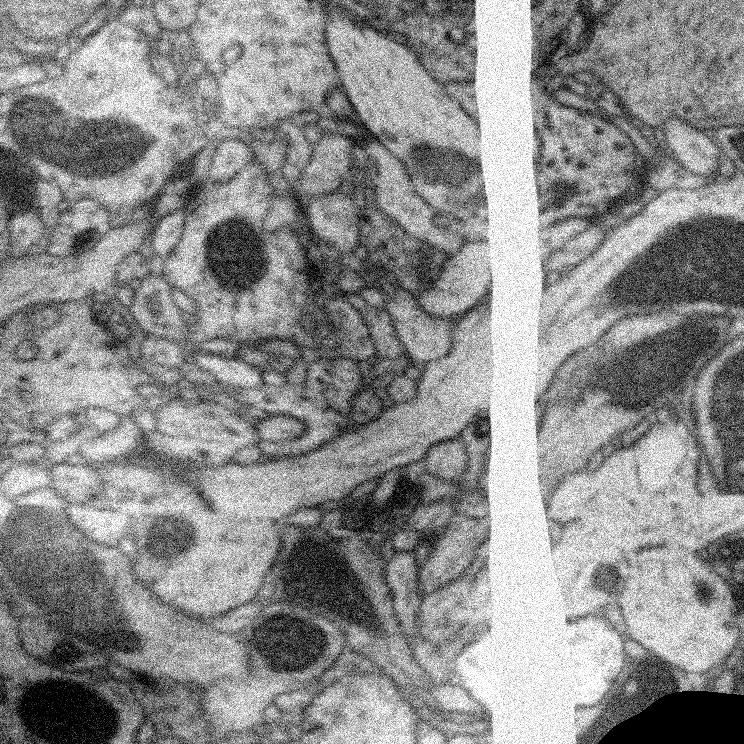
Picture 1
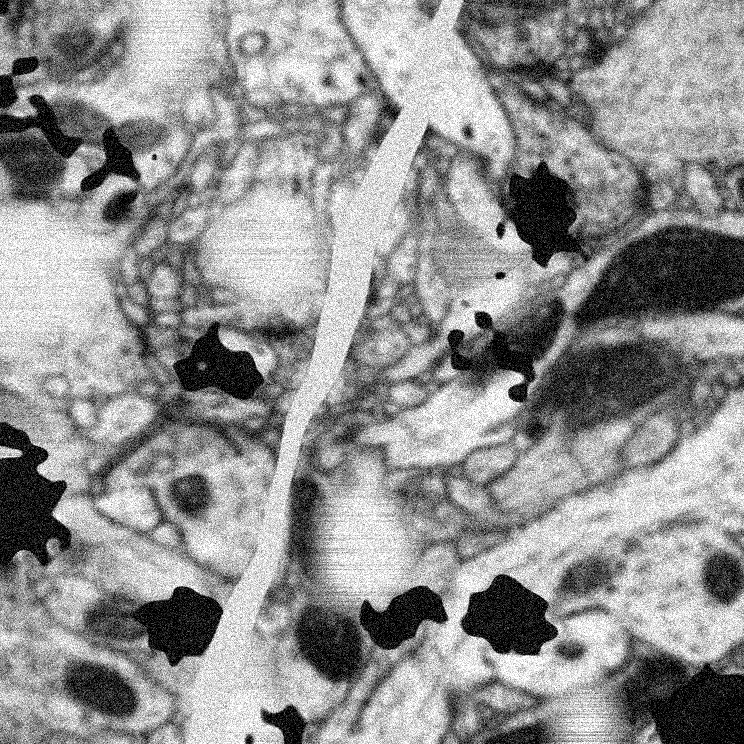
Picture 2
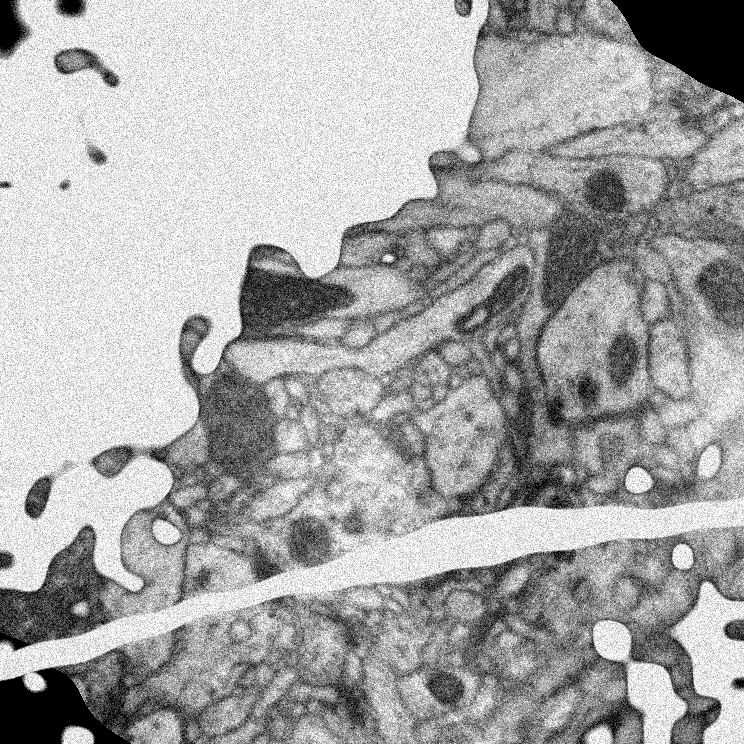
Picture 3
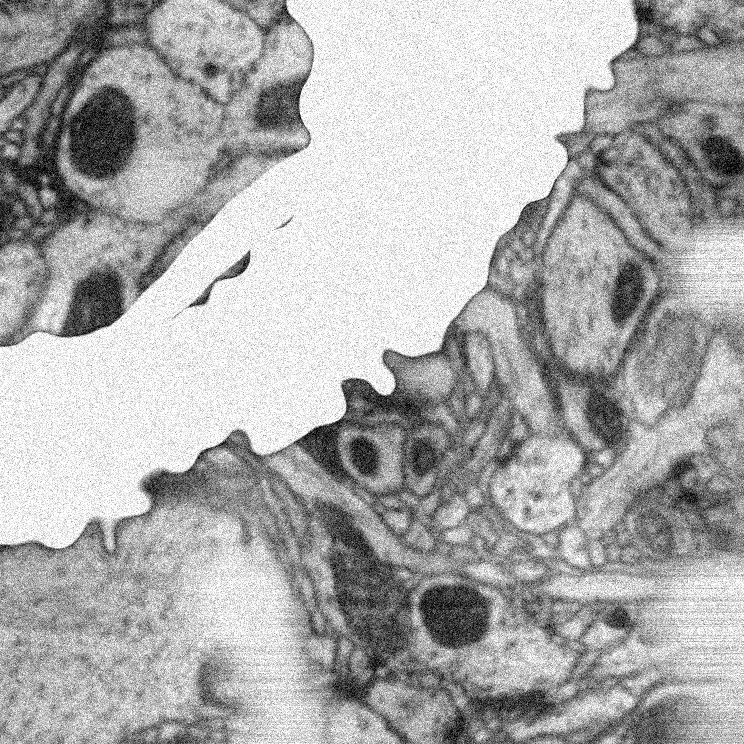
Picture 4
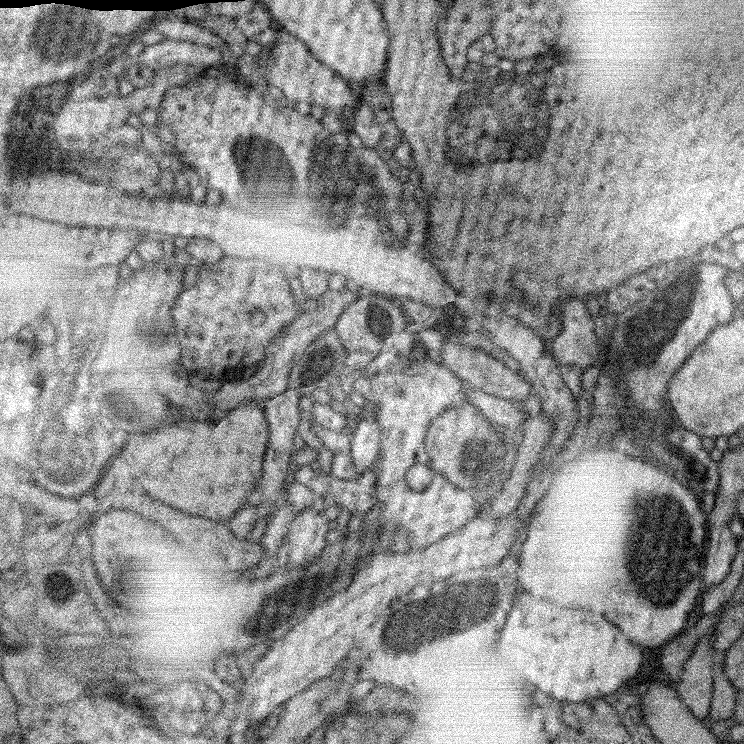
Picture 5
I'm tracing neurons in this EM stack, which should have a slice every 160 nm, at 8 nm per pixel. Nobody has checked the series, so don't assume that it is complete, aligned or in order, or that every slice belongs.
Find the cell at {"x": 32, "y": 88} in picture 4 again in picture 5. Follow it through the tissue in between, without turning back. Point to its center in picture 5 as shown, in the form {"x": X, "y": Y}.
{"x": 733, "y": 625}

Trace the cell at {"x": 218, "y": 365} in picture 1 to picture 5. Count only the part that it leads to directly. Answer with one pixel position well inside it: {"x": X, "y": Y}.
{"x": 226, "y": 322}

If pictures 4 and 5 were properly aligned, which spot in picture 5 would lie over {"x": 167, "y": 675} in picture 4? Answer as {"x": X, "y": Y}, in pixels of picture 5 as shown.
{"x": 578, "y": 104}

